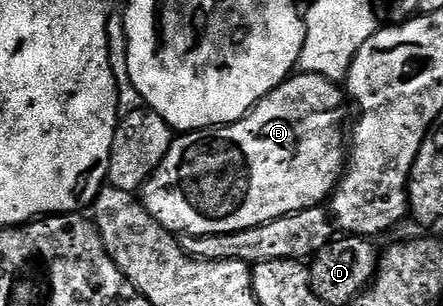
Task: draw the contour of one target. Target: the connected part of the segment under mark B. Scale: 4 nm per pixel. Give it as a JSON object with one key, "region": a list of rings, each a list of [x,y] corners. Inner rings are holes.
{"region":[[[294,74],[289,80],[283,82],[279,88],[274,88],[262,99],[251,112],[235,124],[224,124],[216,128],[204,128],[200,132],[183,132],[172,142],[164,162],[160,162],[158,169],[151,174],[140,192],[142,204],[156,218],[156,222],[163,224],[169,232],[182,236],[215,236],[216,234],[228,234],[248,230],[252,226],[260,226],[272,222],[276,218],[284,218],[293,212],[299,212],[305,208],[317,208],[323,202],[331,199],[332,193],[338,187],[339,180],[344,175],[344,165],[348,160],[348,152],[344,147],[344,132],[338,125],[338,116],[334,111],[342,104],[344,92],[337,83],[320,76]]]}

